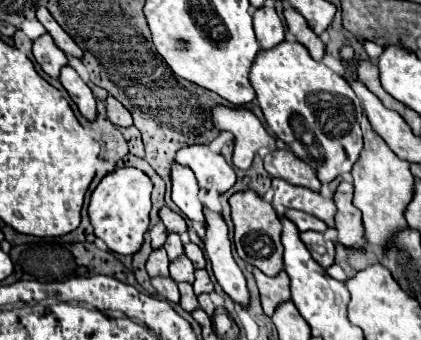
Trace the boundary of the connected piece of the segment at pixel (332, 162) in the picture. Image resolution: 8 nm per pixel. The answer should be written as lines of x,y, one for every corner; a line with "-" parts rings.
282,41
276,47
262,49
256,55
248,79
256,91
256,99
264,113
264,119
272,127
274,135
284,141
296,157
316,169
322,183
330,183
334,177
344,175
352,169
362,151
362,101
354,95
352,87
346,83
344,77
328,69
324,63
314,61
302,43

